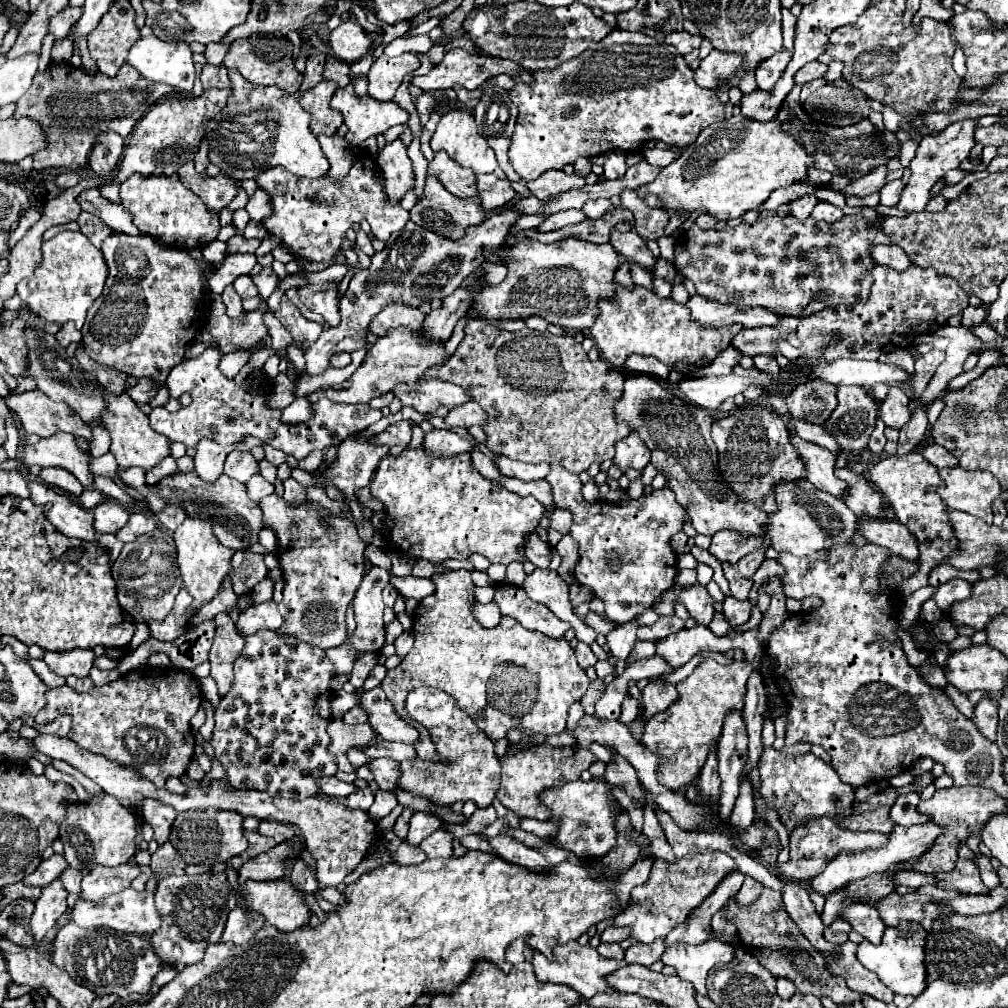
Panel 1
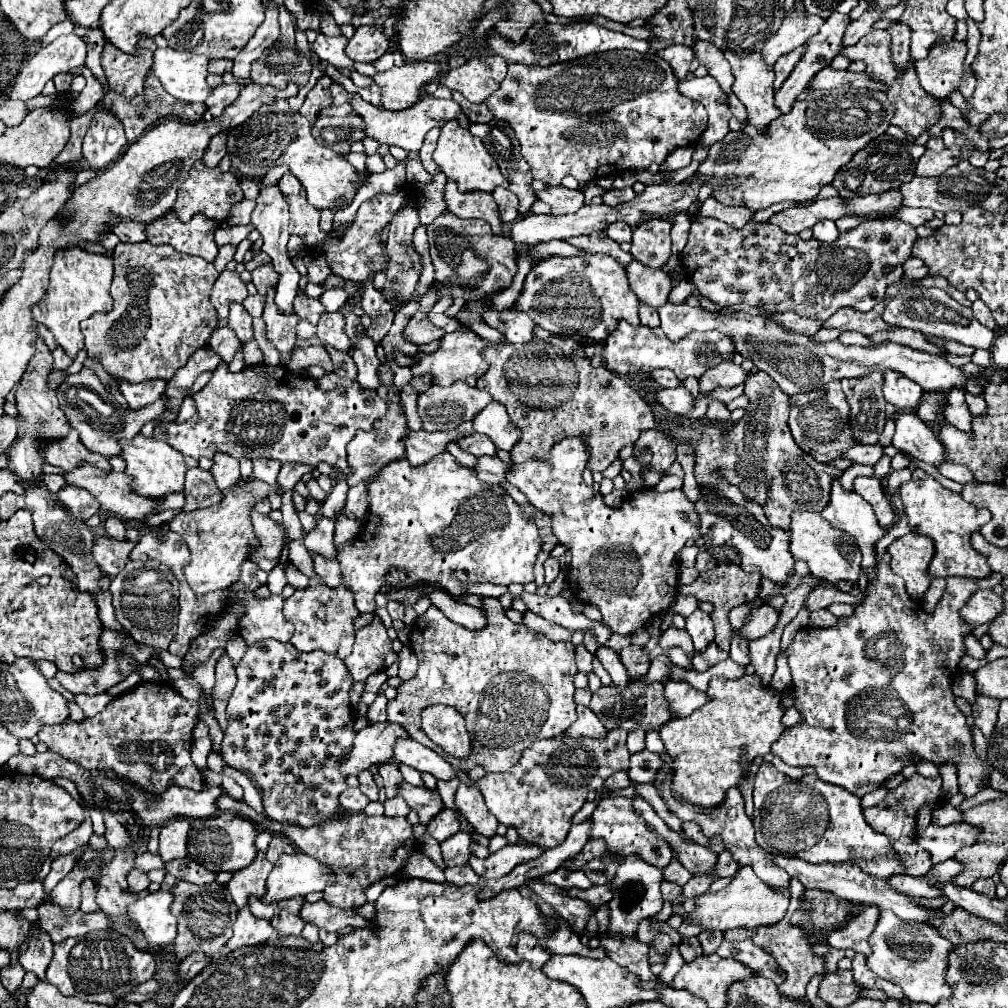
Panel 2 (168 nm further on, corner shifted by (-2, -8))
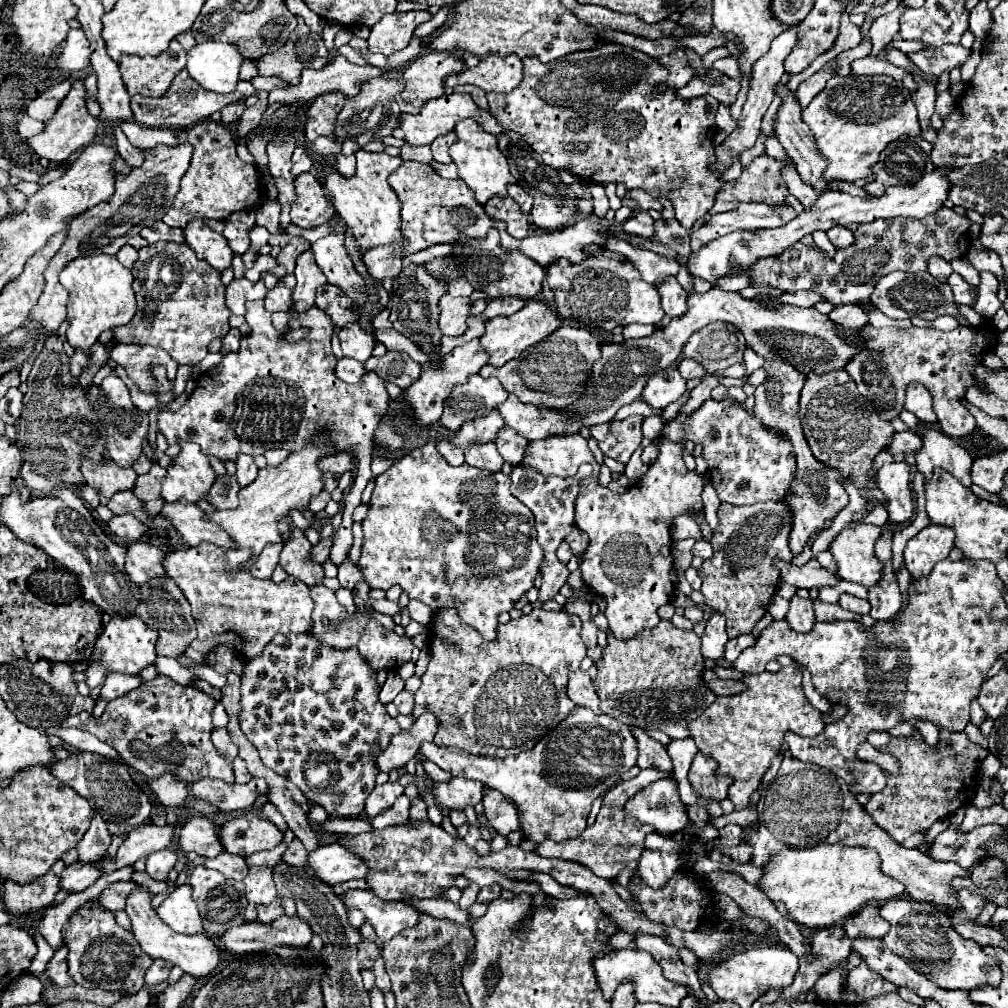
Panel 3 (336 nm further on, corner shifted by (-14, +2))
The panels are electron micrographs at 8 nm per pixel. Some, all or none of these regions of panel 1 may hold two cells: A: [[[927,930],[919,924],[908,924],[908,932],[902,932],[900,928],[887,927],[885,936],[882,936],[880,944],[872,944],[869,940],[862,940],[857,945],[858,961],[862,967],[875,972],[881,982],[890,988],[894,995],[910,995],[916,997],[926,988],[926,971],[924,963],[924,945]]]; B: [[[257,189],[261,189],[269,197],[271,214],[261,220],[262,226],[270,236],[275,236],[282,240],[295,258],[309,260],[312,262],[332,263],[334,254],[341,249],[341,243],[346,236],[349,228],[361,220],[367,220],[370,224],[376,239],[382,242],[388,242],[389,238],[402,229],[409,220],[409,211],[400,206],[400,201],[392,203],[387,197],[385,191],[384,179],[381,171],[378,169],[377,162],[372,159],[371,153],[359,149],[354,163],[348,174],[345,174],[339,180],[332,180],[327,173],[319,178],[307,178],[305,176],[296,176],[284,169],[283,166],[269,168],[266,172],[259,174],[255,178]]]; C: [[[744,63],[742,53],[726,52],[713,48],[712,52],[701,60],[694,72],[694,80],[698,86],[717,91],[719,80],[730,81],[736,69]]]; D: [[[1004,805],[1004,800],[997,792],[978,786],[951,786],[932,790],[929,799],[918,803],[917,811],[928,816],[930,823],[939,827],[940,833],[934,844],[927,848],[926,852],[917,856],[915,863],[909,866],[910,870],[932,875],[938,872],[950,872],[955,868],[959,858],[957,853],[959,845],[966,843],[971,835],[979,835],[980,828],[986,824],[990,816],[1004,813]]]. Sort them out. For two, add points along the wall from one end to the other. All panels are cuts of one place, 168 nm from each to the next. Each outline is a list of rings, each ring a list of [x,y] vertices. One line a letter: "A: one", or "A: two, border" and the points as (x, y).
A: one
B: one
C: one
D: one

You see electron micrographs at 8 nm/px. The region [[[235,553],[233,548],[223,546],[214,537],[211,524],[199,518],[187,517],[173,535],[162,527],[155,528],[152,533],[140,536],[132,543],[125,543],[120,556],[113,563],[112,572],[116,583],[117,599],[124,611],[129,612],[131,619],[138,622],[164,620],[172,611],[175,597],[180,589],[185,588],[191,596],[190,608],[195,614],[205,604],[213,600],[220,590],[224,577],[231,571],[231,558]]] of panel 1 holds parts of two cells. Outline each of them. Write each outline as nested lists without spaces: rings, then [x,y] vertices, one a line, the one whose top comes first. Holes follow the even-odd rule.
[[[187,517],[173,533],[177,549],[177,565],[182,577],[183,588],[191,596],[190,608],[195,614],[205,604],[213,600],[220,590],[224,577],[231,571],[231,558],[235,553],[233,548],[223,546],[214,537],[211,524],[199,518]]]
[[[162,527],[140,536],[132,543],[125,543],[112,567],[117,599],[131,619],[138,622],[164,620],[172,611],[175,597],[183,589],[177,565],[177,549],[173,535]]]

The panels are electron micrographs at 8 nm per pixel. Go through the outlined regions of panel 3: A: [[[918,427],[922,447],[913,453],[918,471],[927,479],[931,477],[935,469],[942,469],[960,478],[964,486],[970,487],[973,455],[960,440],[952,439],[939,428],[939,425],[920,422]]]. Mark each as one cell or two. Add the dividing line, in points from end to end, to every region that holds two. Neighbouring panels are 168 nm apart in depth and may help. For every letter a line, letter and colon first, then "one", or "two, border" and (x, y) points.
A: one

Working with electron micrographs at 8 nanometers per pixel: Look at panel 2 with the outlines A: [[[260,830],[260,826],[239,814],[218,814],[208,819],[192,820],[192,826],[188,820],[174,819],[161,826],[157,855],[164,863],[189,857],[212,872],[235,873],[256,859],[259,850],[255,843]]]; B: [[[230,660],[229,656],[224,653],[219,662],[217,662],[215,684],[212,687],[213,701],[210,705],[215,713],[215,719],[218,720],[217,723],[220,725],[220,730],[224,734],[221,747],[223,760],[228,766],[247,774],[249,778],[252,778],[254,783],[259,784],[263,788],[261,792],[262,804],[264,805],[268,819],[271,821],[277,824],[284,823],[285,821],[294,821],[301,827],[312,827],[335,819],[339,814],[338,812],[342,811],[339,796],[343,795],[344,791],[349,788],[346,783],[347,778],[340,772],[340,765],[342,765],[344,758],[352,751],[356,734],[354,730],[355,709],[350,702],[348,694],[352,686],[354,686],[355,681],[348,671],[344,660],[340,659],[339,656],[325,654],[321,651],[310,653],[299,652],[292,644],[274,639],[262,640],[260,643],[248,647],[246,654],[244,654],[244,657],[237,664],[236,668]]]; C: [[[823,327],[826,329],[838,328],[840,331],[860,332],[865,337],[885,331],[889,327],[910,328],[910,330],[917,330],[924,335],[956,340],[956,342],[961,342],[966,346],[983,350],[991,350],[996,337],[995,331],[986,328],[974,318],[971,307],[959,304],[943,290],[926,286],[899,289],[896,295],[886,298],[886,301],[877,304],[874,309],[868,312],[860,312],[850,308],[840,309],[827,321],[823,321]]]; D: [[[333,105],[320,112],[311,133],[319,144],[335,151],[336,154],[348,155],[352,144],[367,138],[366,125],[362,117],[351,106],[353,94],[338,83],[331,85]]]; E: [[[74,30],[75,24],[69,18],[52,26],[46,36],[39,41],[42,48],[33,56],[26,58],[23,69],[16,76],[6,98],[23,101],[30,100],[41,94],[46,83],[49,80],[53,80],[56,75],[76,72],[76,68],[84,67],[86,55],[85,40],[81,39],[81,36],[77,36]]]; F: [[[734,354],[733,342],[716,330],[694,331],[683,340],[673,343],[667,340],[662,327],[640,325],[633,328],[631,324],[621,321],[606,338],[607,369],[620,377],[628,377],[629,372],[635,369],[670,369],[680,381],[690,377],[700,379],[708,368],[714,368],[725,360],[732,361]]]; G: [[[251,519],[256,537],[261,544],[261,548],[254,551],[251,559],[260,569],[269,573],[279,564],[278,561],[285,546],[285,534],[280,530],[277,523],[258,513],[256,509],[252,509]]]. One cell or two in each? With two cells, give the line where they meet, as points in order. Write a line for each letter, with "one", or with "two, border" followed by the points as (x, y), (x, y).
A: two, border (191, 826), (186, 842), (189, 856)
B: two, border (235, 668), (236, 683), (225, 705), (224, 711), (227, 724), (223, 732)
C: two, border (885, 301), (880, 312), (880, 318), (888, 327)
D: one
E: two, border (73, 32), (71, 31), (65, 35), (59, 34), (50, 43), (42, 47)
F: one
G: one

